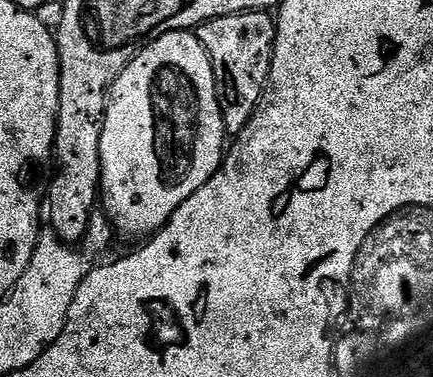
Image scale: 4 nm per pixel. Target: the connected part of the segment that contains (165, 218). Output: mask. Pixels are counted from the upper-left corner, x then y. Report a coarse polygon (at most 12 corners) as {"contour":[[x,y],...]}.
{"contour":[[196,32],[150,41],[105,108],[99,205],[148,238],[220,169]]}

